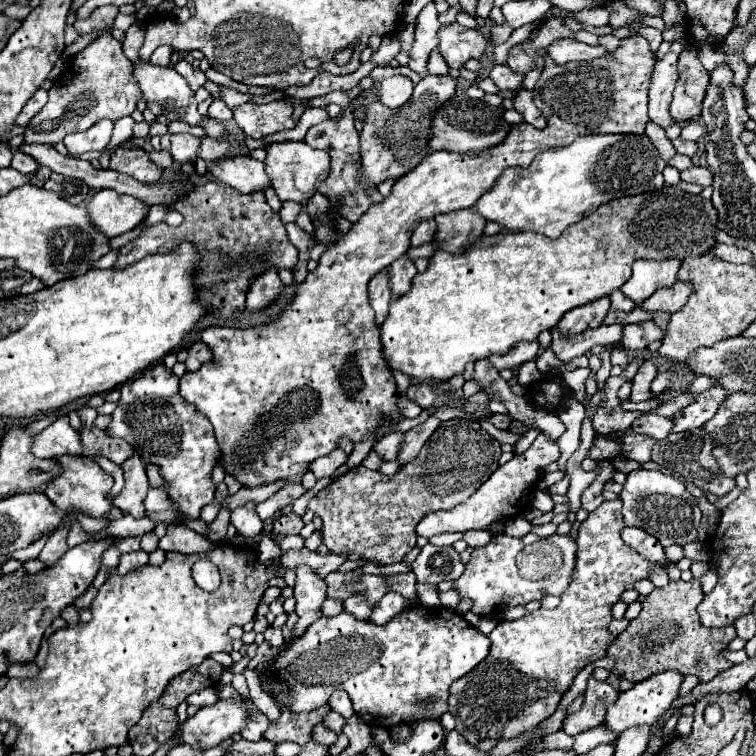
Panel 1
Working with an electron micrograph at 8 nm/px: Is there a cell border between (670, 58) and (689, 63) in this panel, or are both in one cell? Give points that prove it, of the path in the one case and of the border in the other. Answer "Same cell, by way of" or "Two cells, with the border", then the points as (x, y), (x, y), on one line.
Two cells, with the border (674, 123), (674, 119), (669, 113), (669, 107), (672, 103), (674, 88), (679, 78), (677, 71), (679, 55)

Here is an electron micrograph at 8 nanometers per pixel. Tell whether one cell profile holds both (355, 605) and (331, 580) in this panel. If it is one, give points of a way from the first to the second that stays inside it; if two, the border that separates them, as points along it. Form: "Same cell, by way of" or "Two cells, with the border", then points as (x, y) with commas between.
Two cells, with the border (343, 601), (346, 600), (346, 598), (349, 598), (350, 596), (361, 594), (363, 596), (363, 599), (366, 599), (366, 602), (373, 609)

